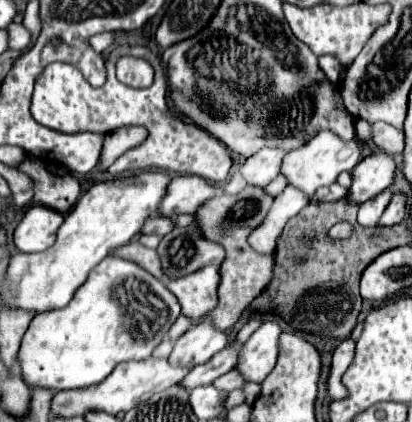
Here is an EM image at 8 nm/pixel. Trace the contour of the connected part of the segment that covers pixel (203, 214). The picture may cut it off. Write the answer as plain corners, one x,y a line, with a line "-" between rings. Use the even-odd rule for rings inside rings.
246,186
242,192
234,196
220,196
208,200
200,212
196,212
196,222
204,230
204,236
212,242
218,242
226,248
226,260
220,266
220,290
218,290
218,306
210,312
216,326
228,330
232,328
250,302
268,286
274,272
274,254
260,254
248,244
248,236
254,232
254,216
266,216
274,196
266,194
258,186

